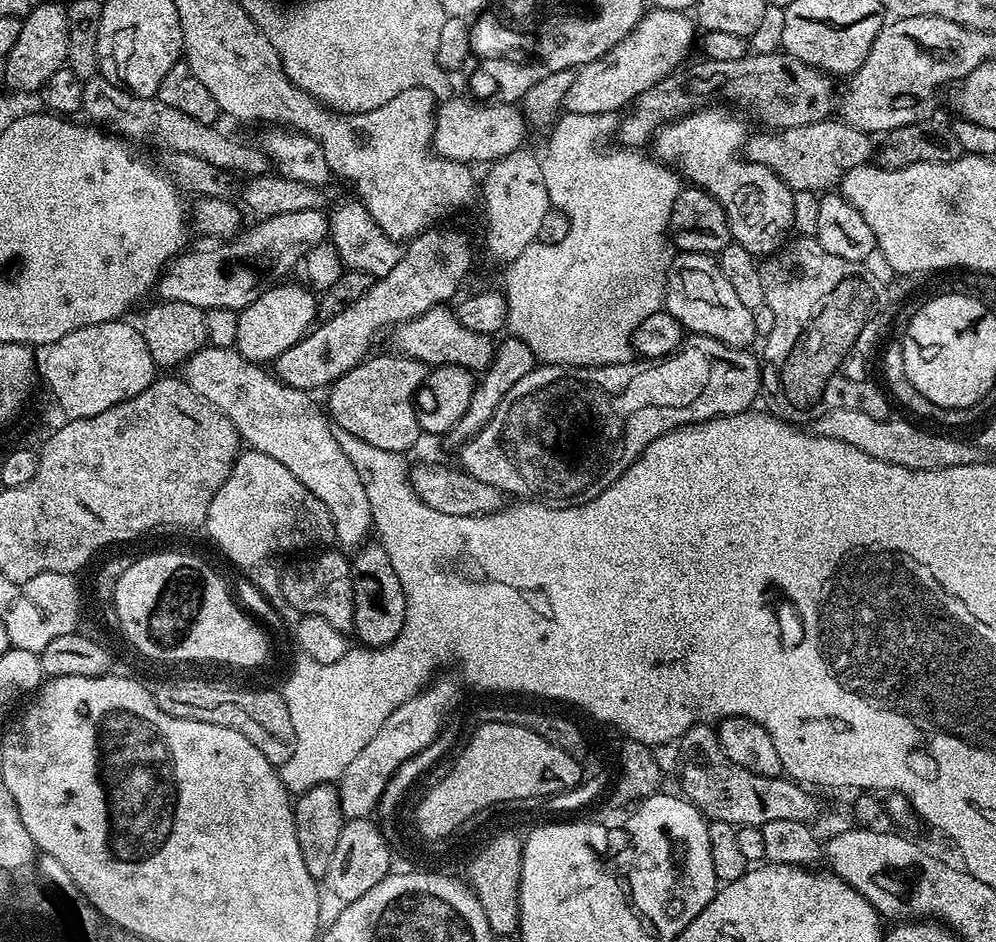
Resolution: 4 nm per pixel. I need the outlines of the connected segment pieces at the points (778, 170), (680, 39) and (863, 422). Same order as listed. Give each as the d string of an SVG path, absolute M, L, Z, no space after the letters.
M839 118L819 120L810 126L786 128L783 131L759 131L747 137L747 159L753 165L761 164L762 167L769 168L776 175L773 177L779 178L793 192L810 190L820 194L835 189L845 172L869 163L874 156L873 137L862 130L851 128Z
M652 8L638 22L638 26L634 26L629 36L613 46L611 52L583 65L576 72L563 107L569 112L593 118L600 118L603 112L619 113L625 106L631 105L638 94L650 90L650 86L659 80L673 75L697 40L698 28L688 12Z
M830 410L830 414L820 416L815 420L814 431L818 436L850 442L852 446L858 446L858 450L882 462L906 466L910 470L934 470L977 463L978 448L973 441L972 445L970 441L959 440L956 436L927 432L926 429L911 424L911 422L916 422L908 420L895 420L895 418L879 420L870 418L870 414L862 414L862 410Z

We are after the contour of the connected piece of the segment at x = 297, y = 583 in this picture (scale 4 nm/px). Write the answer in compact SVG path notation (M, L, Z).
M343 551L324 552L321 556L312 556L309 560L300 560L297 564L292 564L280 576L280 592L284 595L284 600L292 608L297 608L297 613L306 616L317 616L326 618L334 630L345 634L353 631L354 622L354 598L352 597L352 565L349 557Z

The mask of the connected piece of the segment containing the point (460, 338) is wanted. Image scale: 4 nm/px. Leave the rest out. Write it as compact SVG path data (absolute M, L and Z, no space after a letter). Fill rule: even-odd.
M437 306L426 310L412 320L405 320L395 325L391 333L396 343L395 351L402 356L413 356L423 364L435 366L438 364L453 364L469 368L474 374L483 373L492 360L494 340L487 332L475 332L457 318L455 311L448 306Z

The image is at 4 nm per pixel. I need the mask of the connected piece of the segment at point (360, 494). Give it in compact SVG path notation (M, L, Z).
M205 346L183 361L183 368L182 379L198 394L202 394L206 402L210 402L234 422L236 432L253 451L269 454L270 458L282 463L282 466L290 470L310 490L312 496L318 498L332 518L333 535L342 544L340 546L343 549L355 549L367 539L366 534L370 534L372 530L372 515L364 483L358 478L348 456L336 442L331 421L325 411L309 397L311 395L305 389L283 383L271 371L266 372L265 367L246 359L235 348Z

